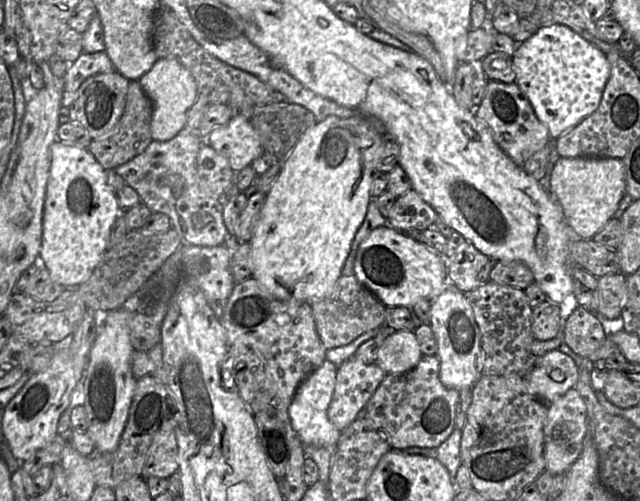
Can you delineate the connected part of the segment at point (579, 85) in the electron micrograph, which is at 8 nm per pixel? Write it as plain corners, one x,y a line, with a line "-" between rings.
560,24
540,27
536,34
518,44
512,65
515,82
553,140
596,111
610,75
606,55
575,31

